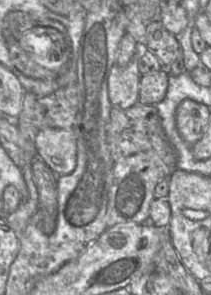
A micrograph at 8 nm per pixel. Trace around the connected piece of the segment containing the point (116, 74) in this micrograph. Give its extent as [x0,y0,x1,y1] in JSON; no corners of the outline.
[107,52,141,109]

